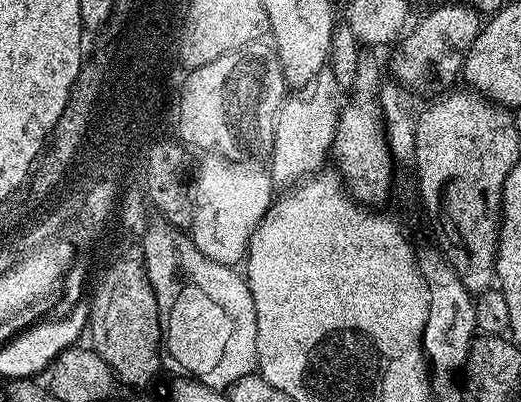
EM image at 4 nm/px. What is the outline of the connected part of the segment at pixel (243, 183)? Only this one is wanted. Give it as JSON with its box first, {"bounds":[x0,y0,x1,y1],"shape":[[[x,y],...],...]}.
{"bounds":[187,156,275,267],"shape":[[[205,156],[193,174],[193,183],[188,183],[187,193],[193,205],[193,225],[191,237],[195,248],[211,260],[224,266],[236,267],[249,251],[249,241],[253,230],[260,224],[266,210],[273,204],[275,179],[268,169],[265,170],[257,160],[234,160],[220,156]]]}

